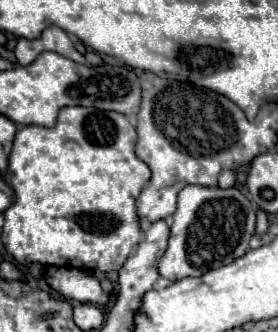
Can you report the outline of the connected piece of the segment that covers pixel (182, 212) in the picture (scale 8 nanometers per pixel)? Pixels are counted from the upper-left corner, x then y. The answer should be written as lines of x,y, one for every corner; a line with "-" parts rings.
186,186
178,194
178,210
172,216
172,226
170,226
170,240
168,240
168,250
160,258
158,272
162,278
176,282
186,276
202,276
208,270
232,264
232,260
240,258
248,250
248,242
254,234
256,226
256,210
250,204
250,200
238,190
238,188
206,188
206,186

